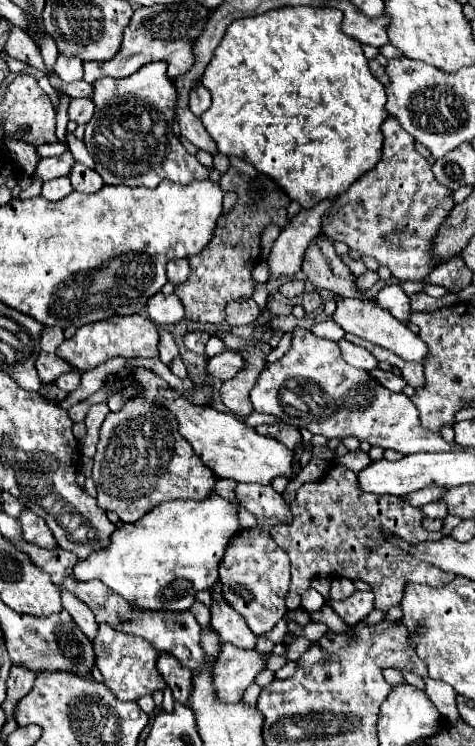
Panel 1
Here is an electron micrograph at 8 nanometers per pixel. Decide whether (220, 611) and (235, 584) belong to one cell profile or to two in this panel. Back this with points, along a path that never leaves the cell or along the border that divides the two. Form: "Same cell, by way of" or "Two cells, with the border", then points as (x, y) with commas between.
Two cells, with the border (218, 582), (221, 584), (223, 599), (237, 613), (241, 614), (247, 627), (258, 636)

